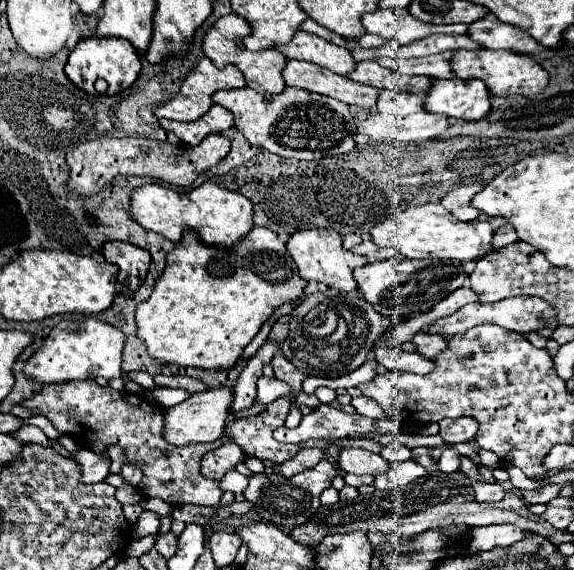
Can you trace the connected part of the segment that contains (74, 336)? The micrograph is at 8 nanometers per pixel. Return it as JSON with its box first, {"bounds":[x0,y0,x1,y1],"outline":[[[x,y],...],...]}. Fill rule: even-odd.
{"bounds":[24,316,126,384],"outline":[[[82,316],[78,320],[62,322],[52,328],[42,348],[26,362],[24,374],[40,384],[60,384],[68,380],[84,380],[84,378],[120,378],[120,356],[124,348],[126,336],[120,328],[102,324],[94,316]]]}

